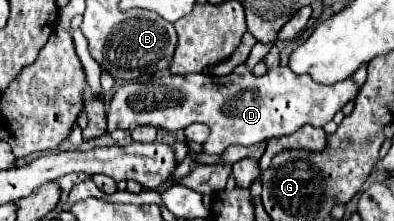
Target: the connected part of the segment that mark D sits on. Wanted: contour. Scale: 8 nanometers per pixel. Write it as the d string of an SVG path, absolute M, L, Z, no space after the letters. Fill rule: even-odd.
M238 65L226 77L212 77L204 73L172 75L160 71L148 83L122 85L110 103L108 133L114 129L134 129L136 125L154 125L168 131L184 129L192 123L210 125L210 137L204 143L204 155L218 155L228 145L254 145L272 137L296 133L302 125L310 123L322 127L348 103L354 101L362 87L352 79L342 83L322 85L310 75L294 75L290 67L274 67L262 77L254 77L246 65Z

